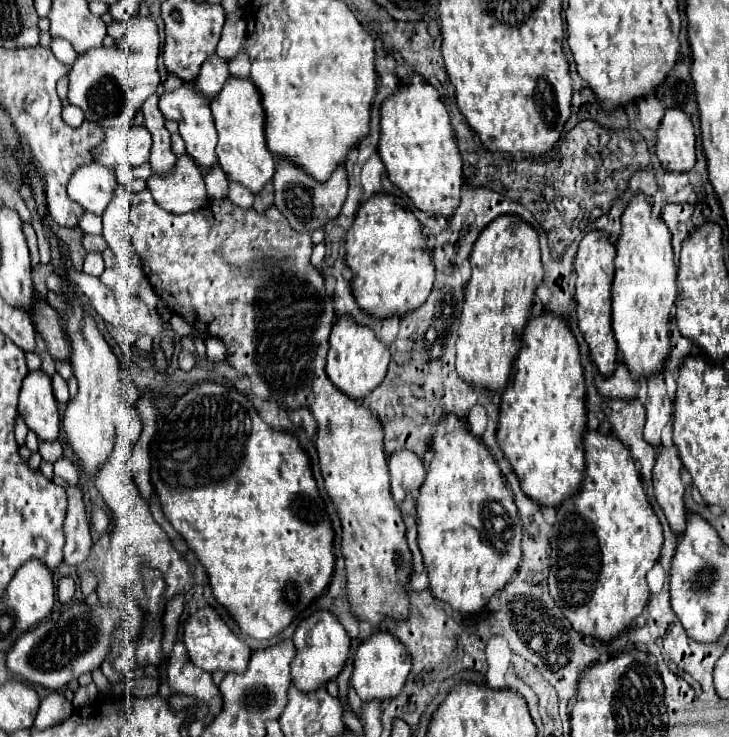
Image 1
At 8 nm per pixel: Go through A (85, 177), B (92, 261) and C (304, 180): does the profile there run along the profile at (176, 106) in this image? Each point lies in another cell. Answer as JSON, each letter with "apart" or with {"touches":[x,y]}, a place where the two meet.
{"A":"apart","B":"apart","C":"apart"}

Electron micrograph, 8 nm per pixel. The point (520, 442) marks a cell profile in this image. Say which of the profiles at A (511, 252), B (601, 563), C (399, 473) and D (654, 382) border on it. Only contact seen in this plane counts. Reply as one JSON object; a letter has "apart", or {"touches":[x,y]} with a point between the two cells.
{"A":{"touches":[516,354]},"B":{"touches":[583,470]},"C":"apart","D":"apart"}

